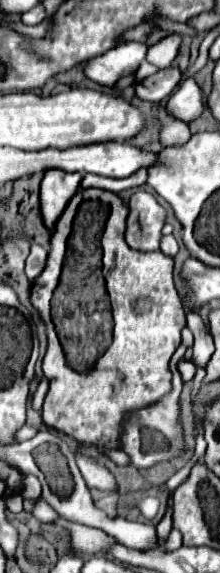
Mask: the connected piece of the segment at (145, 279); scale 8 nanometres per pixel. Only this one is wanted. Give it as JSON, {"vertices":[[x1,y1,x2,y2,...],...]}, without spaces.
{"vertices":[[98,188,98,200,95,201,110,207,110,215,101,235,101,247,102,271,111,297,115,333,109,351,105,351,89,375,77,375,77,371,67,367,51,323,51,297,59,283,61,263,65,263,65,239,71,234,73,215,77,215,81,195,71,199,53,229,47,267,33,281,31,301,39,309,41,319,47,323,49,337,47,353,43,357,43,373,49,379,49,391,43,401,43,423,79,443,95,445,99,453,107,453,109,449,121,449,121,419,125,419,125,411,135,411,147,407,149,403,157,403,157,399,171,391,169,361,181,343,185,311,173,285,173,257,163,255,161,251,133,251,125,243,129,207,119,195]]}

